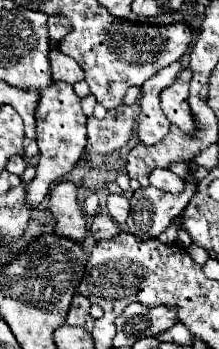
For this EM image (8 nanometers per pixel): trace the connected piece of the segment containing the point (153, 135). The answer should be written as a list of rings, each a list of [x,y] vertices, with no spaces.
[[[181,60],[171,66],[159,70],[153,78],[149,78],[141,88],[143,96],[139,100],[141,114],[137,118],[137,136],[145,144],[159,142],[169,132],[169,120],[161,110],[161,90],[171,86],[181,76]]]

